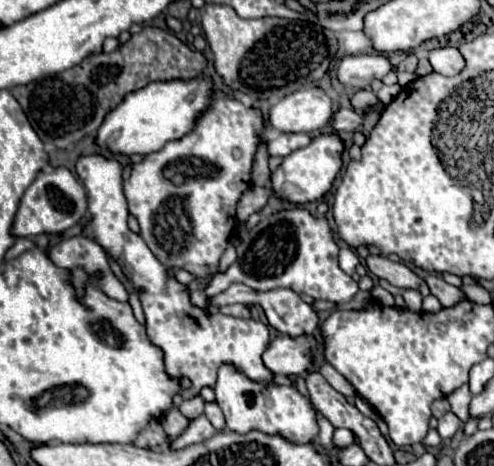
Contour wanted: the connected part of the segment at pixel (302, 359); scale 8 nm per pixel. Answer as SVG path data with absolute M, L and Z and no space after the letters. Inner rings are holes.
M281 335L269 343L263 353L263 365L271 373L303 375L313 369L313 337L287 337Z

